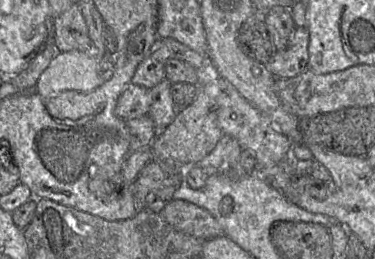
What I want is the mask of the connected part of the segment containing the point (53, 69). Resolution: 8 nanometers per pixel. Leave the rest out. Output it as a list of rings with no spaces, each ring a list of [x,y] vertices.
[[[92,51],[59,52],[40,75],[35,92],[48,97],[67,90],[91,92],[102,83],[98,74],[98,57]]]

